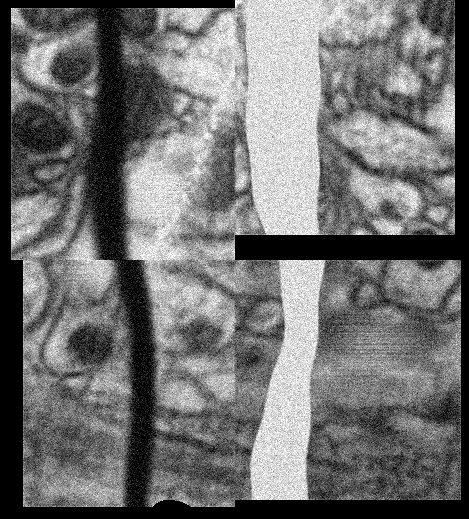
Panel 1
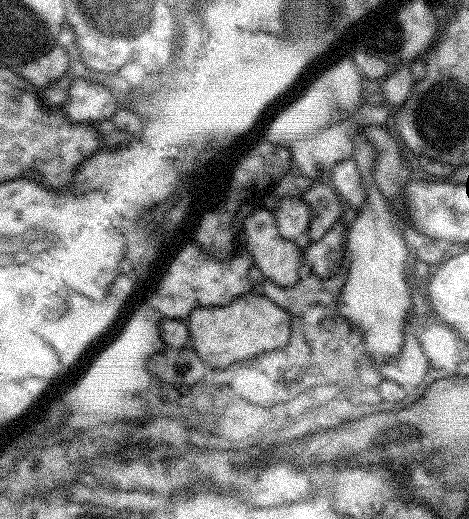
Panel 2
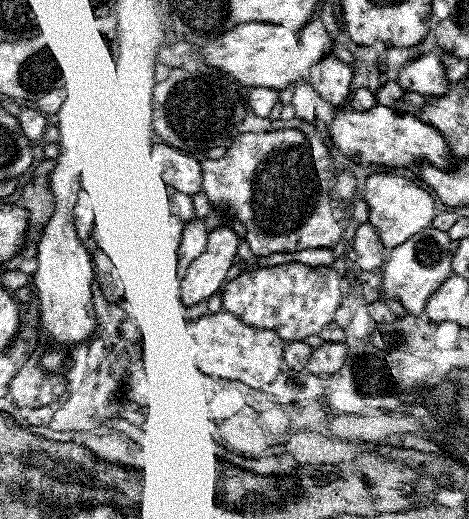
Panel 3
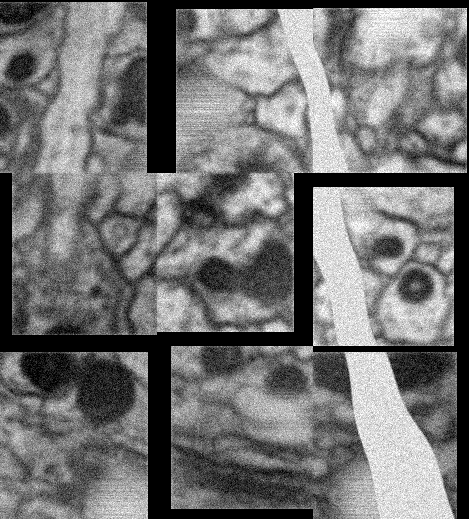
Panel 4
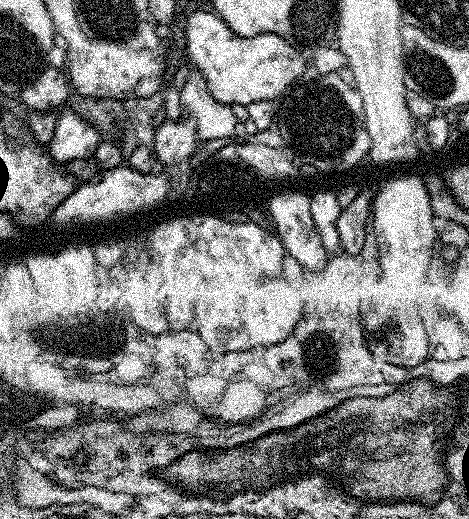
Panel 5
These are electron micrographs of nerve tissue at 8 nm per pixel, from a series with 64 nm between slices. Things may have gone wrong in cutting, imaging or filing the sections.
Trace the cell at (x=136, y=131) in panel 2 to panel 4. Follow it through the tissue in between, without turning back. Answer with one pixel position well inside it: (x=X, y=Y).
(x=411, y=144)

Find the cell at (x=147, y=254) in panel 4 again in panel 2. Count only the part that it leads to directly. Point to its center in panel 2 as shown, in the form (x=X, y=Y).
(x=292, y=213)

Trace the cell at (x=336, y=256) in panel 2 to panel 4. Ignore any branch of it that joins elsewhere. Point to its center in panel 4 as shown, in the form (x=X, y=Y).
(x=119, y=232)

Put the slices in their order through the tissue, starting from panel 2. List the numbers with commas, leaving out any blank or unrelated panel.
2, 3, 5, 1, 4

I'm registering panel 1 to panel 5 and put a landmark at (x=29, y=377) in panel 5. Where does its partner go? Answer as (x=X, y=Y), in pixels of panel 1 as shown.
(x=434, y=379)

